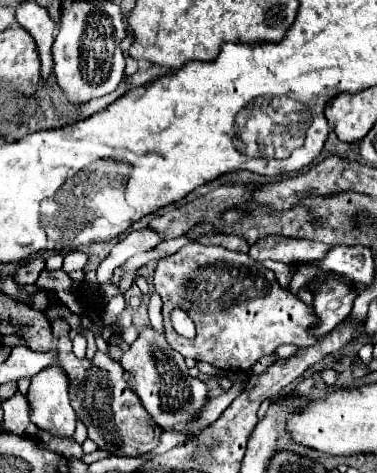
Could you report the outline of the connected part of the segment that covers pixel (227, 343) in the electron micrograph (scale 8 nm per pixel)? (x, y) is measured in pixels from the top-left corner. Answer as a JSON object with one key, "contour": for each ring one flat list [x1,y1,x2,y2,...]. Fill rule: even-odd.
{"contour":[[201,243,185,245,175,255,169,255,157,263,153,285,163,299,165,337,171,343,171,347,179,351,183,357,207,361,225,373,247,373,259,361,261,355,275,353,279,345,291,343,297,347,307,347,315,343,315,339,307,335,307,329,317,323,315,313,299,297,291,295,287,289,281,289,275,279,275,273,263,267,259,261,251,259,247,253,229,251,221,245,201,245],[175,307,183,307,193,319,197,327,195,339,185,339,173,329,171,311]]}

